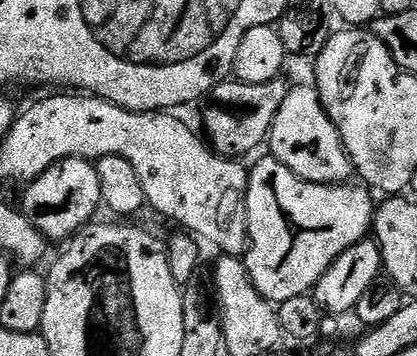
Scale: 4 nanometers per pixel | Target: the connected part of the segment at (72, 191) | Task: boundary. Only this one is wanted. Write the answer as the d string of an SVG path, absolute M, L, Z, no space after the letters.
M65 159L61 163L53 163L38 179L28 184L24 191L19 210L25 220L49 241L68 240L88 228L94 222L93 214L97 206L101 207L103 203L100 175L96 166L87 159Z

